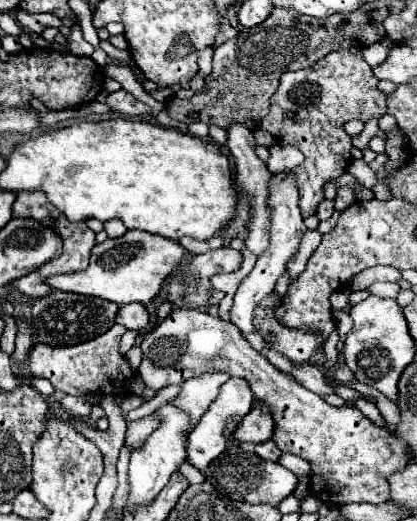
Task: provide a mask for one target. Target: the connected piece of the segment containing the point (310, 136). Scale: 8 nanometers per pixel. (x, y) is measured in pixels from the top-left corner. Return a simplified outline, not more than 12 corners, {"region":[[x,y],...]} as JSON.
{"region":[[358,47],[280,77],[260,127],[306,159],[302,217],[350,165],[350,119],[386,115]]}

